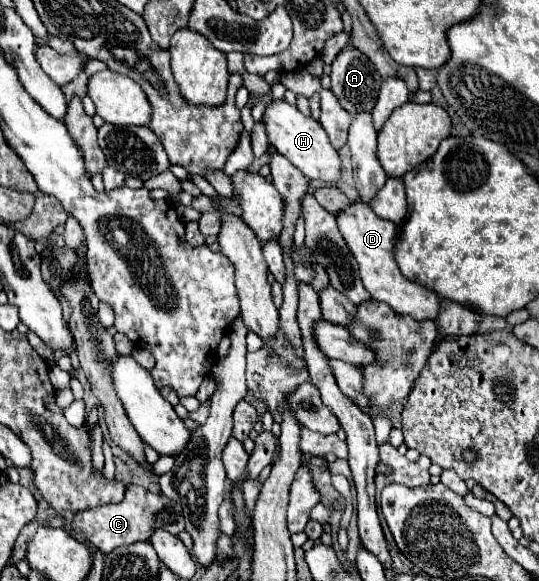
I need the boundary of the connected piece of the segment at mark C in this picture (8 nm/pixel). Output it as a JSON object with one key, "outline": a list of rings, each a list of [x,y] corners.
{"outline":[[[131,484],[127,488],[123,502],[103,504],[103,506],[79,512],[73,522],[73,528],[85,532],[89,536],[91,544],[101,548],[101,552],[105,552],[105,554],[113,552],[119,546],[129,546],[129,544],[145,540],[151,532],[151,526],[163,528],[171,534],[181,532],[183,530],[183,508],[161,494],[151,494],[151,492],[143,490],[137,484]]]}

